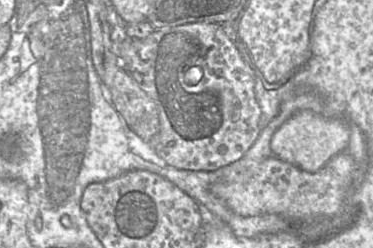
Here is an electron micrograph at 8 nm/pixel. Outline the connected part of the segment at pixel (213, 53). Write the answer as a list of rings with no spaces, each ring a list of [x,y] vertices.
[[[188,23],[155,29],[142,39],[127,36],[116,45],[116,55],[121,66],[157,105],[159,130],[148,144],[169,166],[215,171],[239,160],[258,138],[261,109],[255,96],[254,76],[221,24]]]

